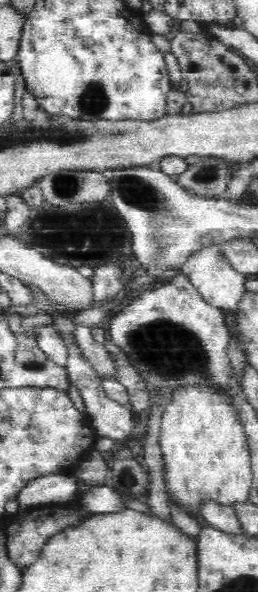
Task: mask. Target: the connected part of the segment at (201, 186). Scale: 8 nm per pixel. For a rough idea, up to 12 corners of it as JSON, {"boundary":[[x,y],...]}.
{"boundary":[[200,158],[177,182],[206,197],[224,196],[233,179],[227,159]]}

